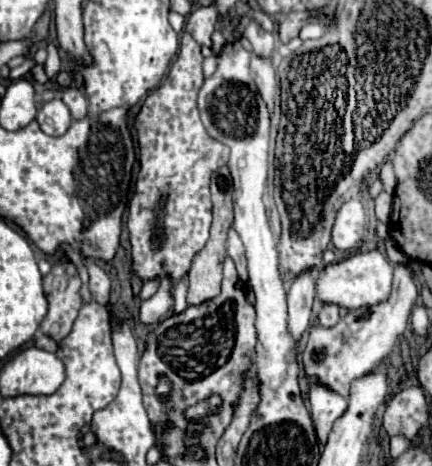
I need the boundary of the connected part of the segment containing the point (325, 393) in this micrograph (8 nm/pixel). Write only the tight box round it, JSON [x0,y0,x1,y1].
[309,377,347,443]

